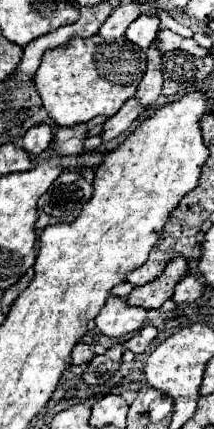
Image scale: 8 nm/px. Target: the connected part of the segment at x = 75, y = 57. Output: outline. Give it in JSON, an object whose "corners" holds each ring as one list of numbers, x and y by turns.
{"corners":[[97,34,91,38,71,38,67,44,43,54,33,84,49,116,59,126,75,126,89,122,93,116,113,116,119,112,125,100,135,96,145,72,145,60,145,50,123,36,109,42]]}

